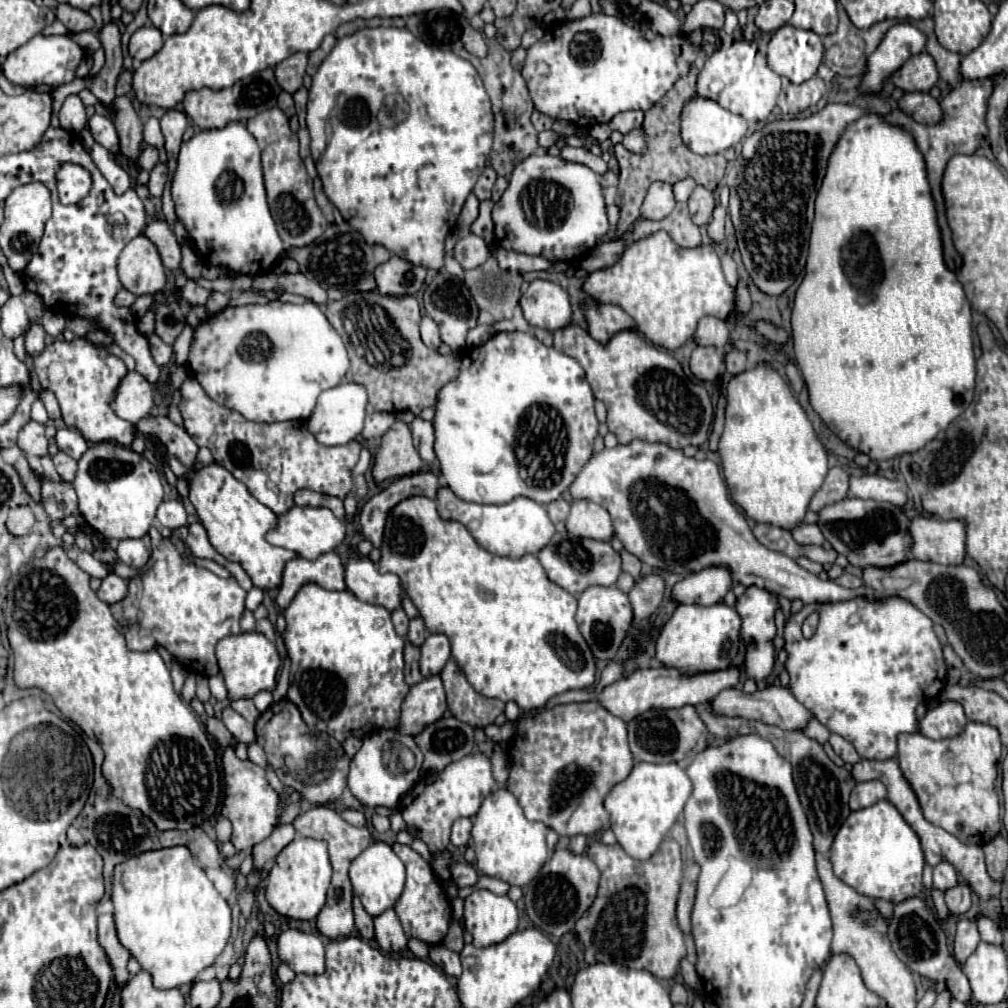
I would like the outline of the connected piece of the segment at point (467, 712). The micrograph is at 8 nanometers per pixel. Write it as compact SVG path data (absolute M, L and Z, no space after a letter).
M452 659L442 669L440 677L446 689L448 709L456 719L472 727L484 729L486 725L494 723L500 713L504 713L504 703L500 699L488 699L476 693Z

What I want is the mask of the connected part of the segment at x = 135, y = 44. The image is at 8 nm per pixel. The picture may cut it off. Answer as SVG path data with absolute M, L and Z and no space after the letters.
M142 27L130 39L130 55L138 61L150 59L162 47L162 33L156 27Z

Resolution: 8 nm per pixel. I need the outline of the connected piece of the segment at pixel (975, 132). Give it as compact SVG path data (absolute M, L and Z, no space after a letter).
M998 75L994 77L986 77L986 79L962 79L962 83L958 87L954 87L944 99L942 99L942 111L944 111L944 119L936 125L936 127L930 127L930 125L920 125L916 123L910 115L906 115L904 111L896 109L892 111L886 119L888 123L892 125L902 125L904 129L908 129L914 137L916 137L916 143L920 147L920 151L924 153L924 159L926 159L926 165L928 165L928 179L930 179L930 185L932 185L932 193L936 197L936 203L938 203L938 219L940 219L940 229L942 229L942 243L944 243L944 261L946 265L952 269L952 271L958 271L962 267L962 257L960 253L954 249L954 243L952 243L952 233L950 233L950 227L946 223L946 215L944 215L944 205L942 205L942 173L944 173L944 167L948 163L948 159L952 155L958 155L958 153L964 153L964 155L972 155L978 147L980 147L980 141L986 139L988 135L988 127L986 127L986 109L988 109L988 97L992 93L992 87L996 83Z

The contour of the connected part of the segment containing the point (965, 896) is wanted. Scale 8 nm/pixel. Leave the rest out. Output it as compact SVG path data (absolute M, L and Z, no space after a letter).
M958 883L956 887L948 889L944 893L944 897L946 897L946 905L948 905L950 913L954 913L954 915L966 913L970 909L970 905L972 905L970 895L972 895L972 889L966 883Z

